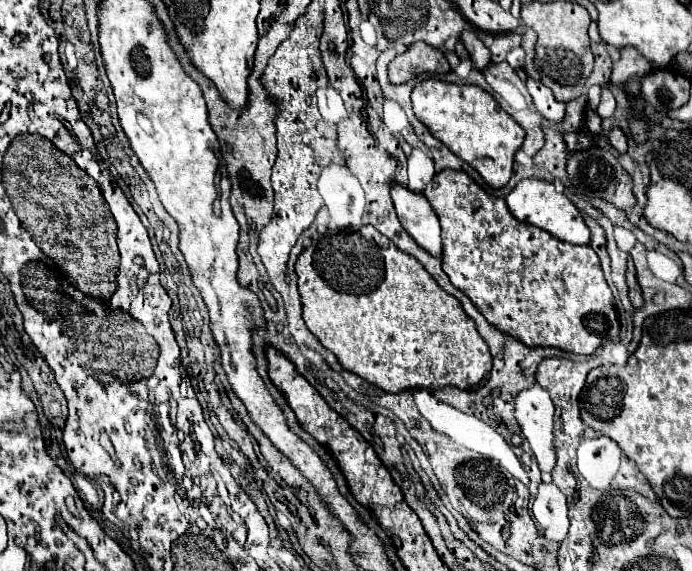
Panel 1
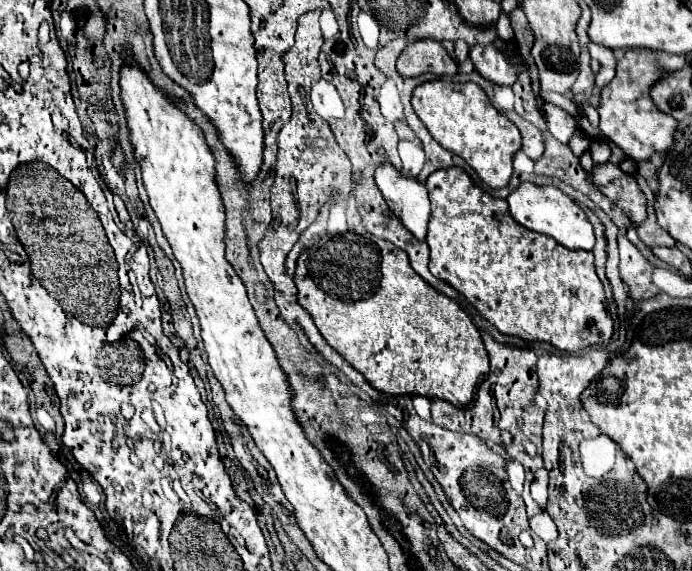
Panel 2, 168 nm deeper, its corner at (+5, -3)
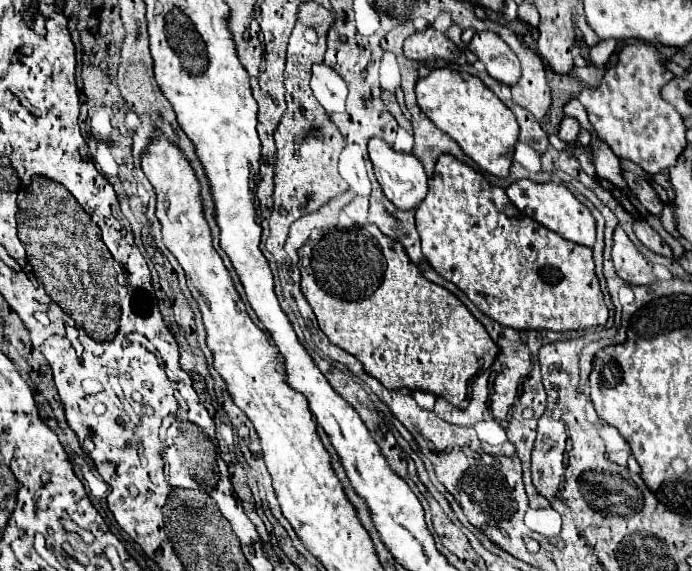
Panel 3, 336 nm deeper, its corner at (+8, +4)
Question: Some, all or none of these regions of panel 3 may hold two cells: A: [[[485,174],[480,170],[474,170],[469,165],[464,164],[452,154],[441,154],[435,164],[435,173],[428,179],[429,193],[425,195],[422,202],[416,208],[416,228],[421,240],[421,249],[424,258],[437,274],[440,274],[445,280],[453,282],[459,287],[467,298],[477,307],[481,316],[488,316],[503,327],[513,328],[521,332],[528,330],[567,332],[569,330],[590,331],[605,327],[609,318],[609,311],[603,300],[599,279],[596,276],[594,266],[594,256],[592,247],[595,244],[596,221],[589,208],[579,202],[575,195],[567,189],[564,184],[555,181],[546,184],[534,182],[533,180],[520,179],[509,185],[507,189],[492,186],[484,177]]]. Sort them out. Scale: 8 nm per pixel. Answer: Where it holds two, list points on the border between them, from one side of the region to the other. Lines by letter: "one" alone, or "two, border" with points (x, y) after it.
A: two, border (505, 189), (504, 191), (509, 201), (523, 214), (570, 241), (591, 247)

